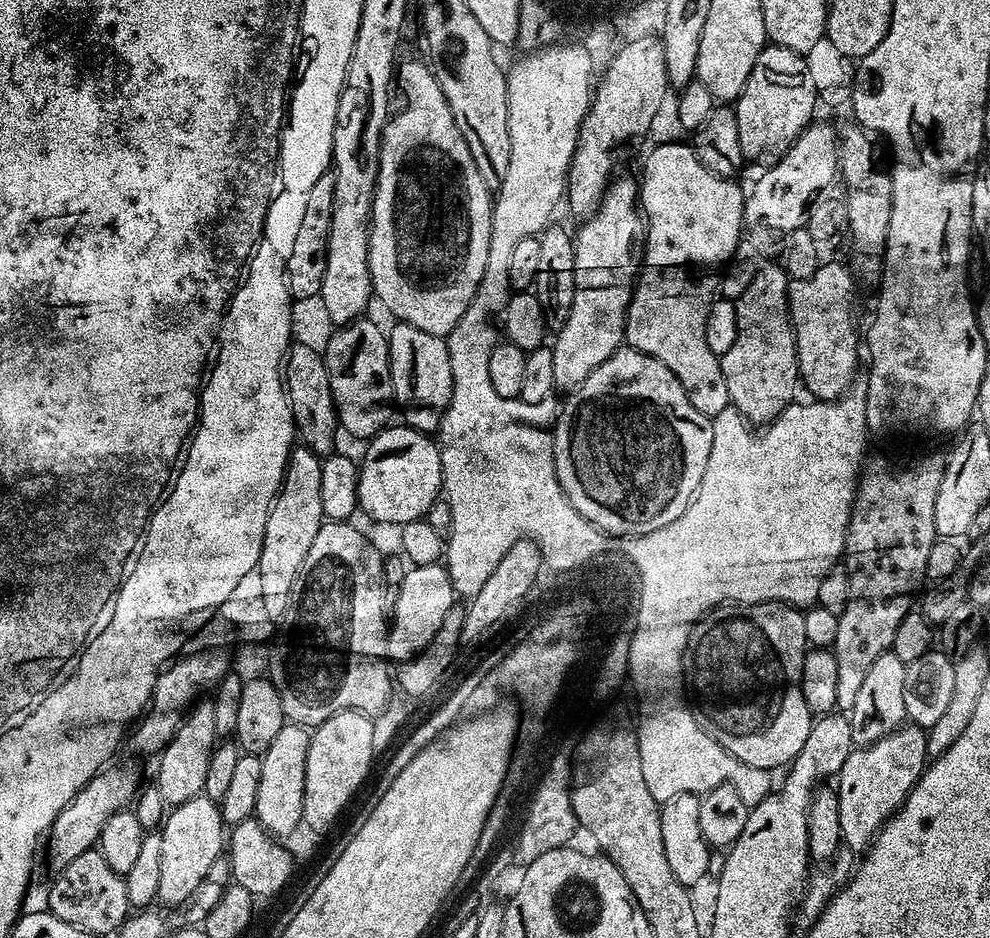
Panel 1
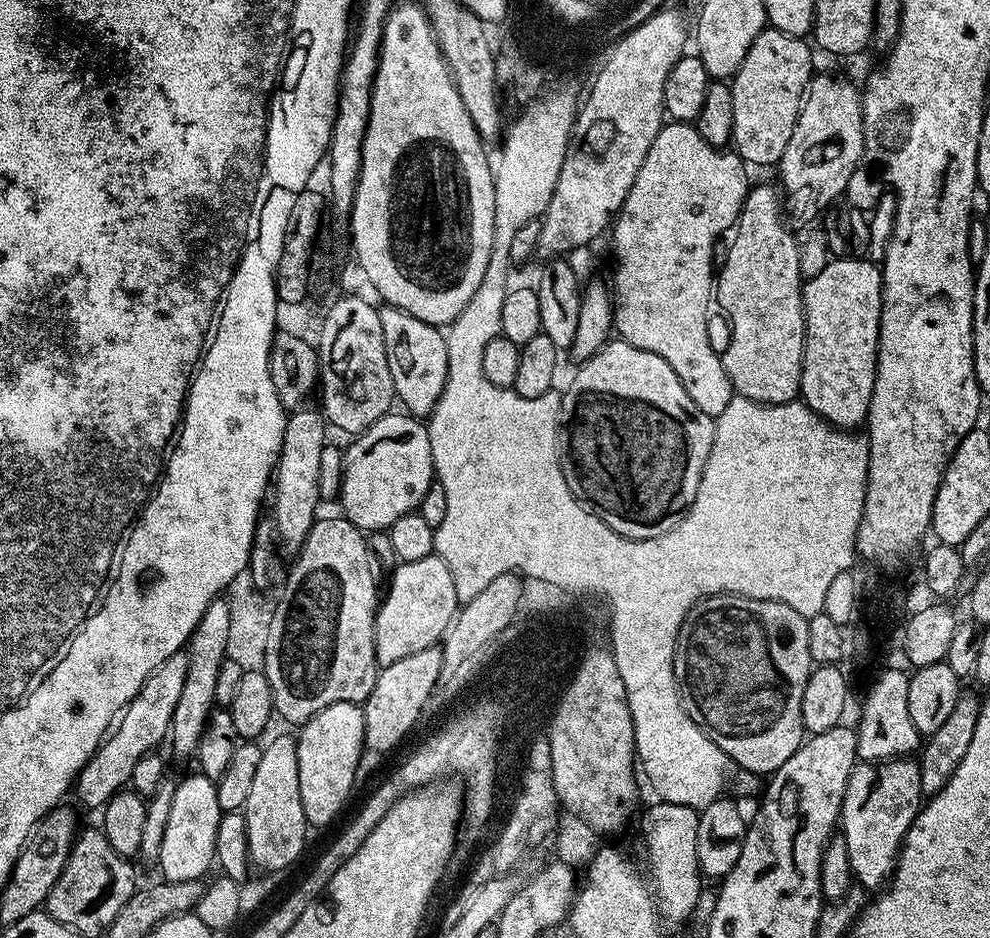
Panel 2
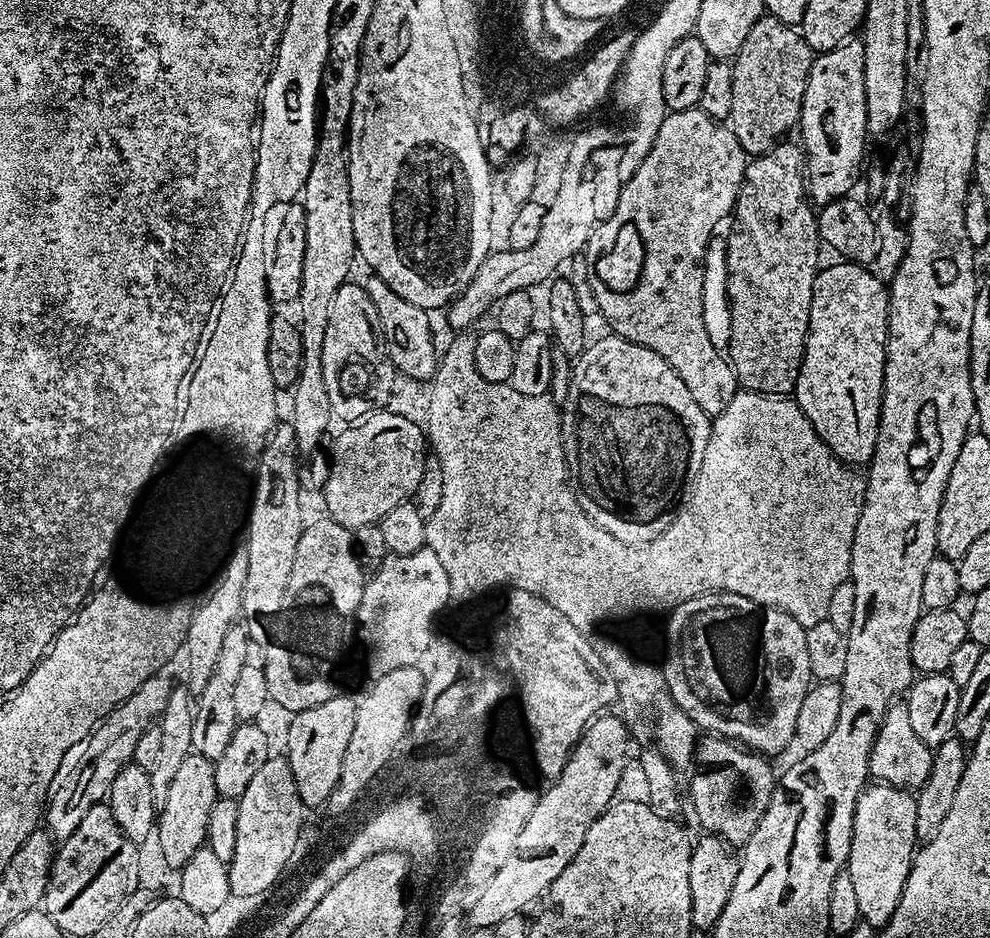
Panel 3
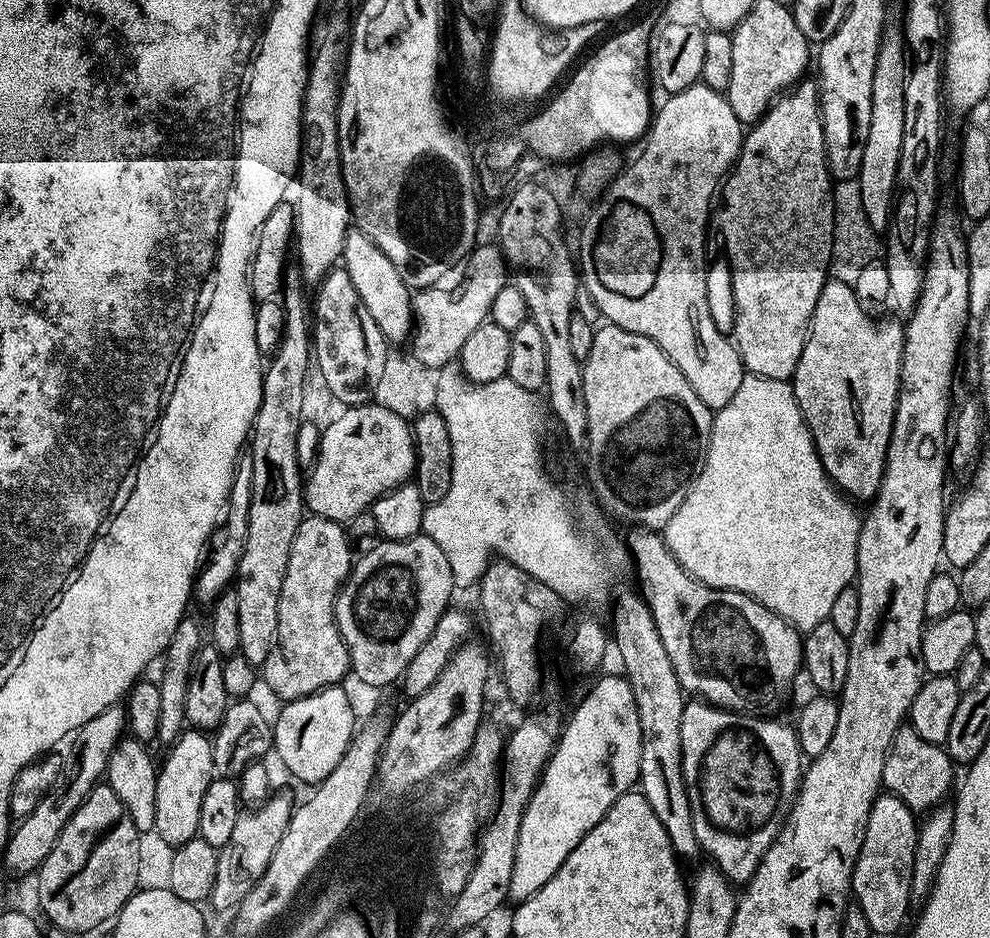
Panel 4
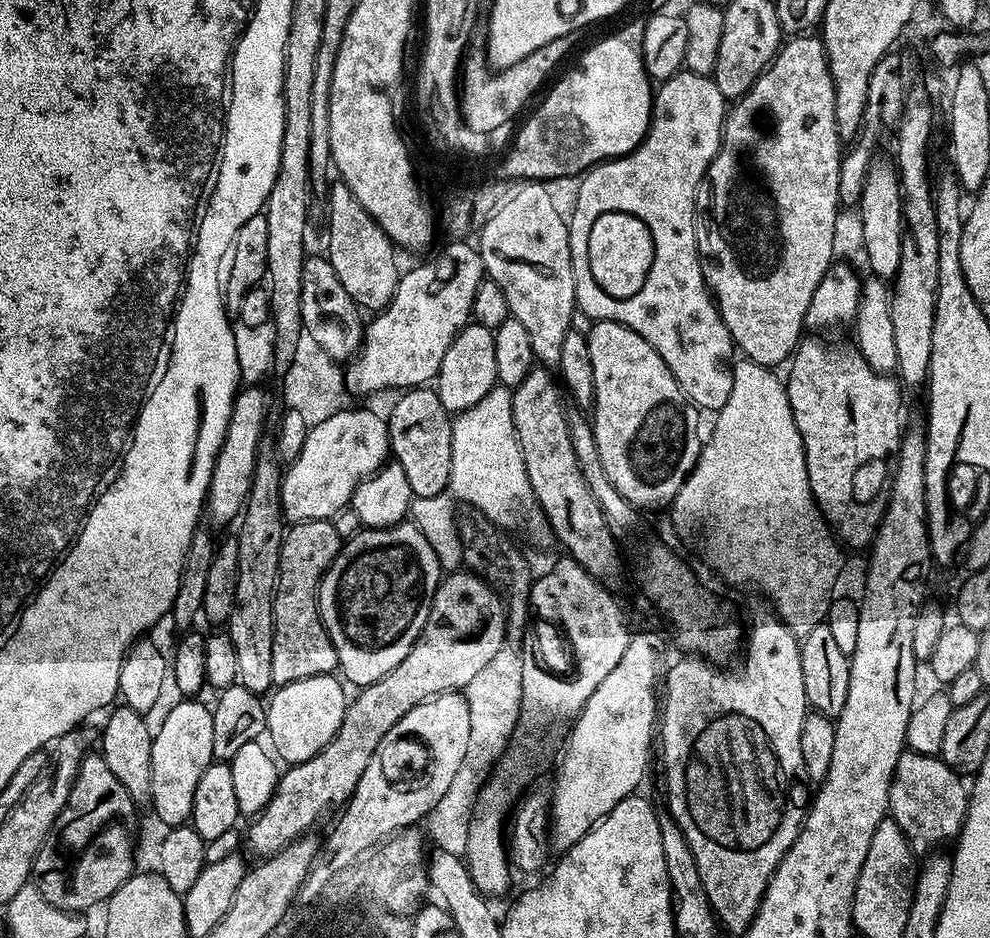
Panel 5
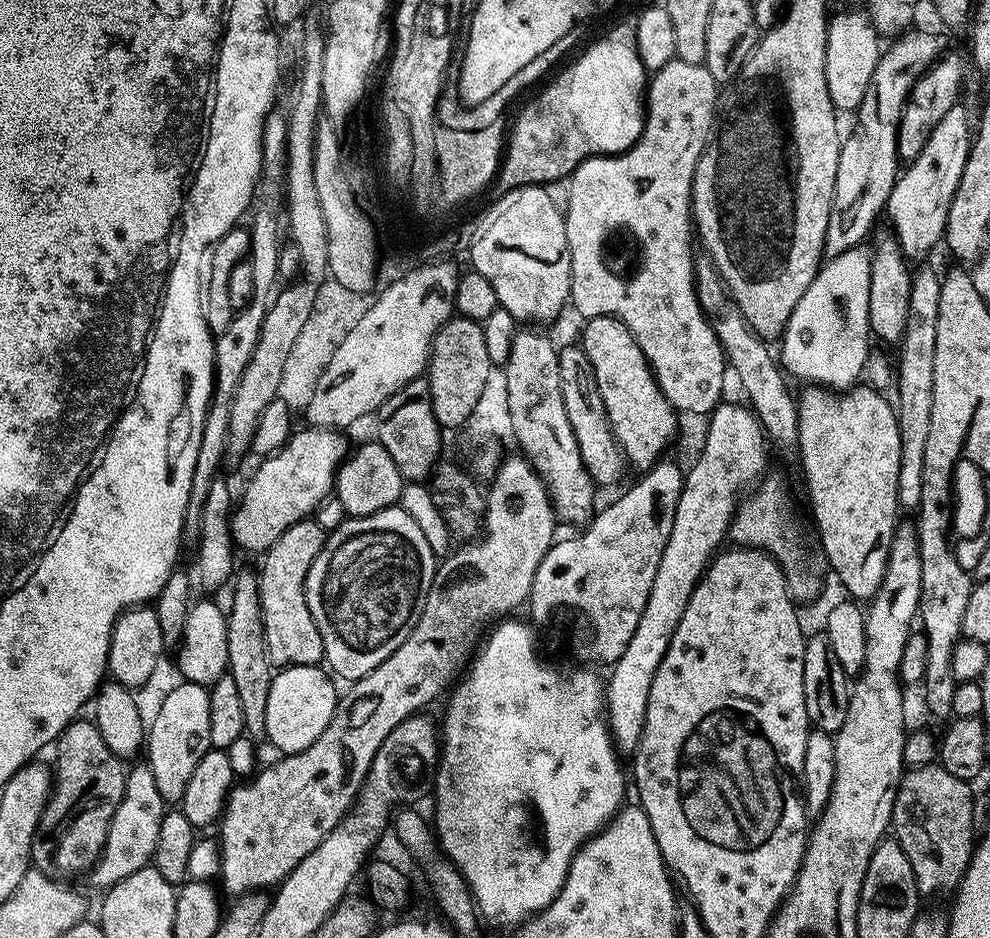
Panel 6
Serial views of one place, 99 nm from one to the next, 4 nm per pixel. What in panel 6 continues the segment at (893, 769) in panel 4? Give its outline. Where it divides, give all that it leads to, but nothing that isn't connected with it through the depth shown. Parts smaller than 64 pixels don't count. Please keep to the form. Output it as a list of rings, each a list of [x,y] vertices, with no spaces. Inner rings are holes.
[[[936,762],[909,767],[900,777],[900,786],[896,789],[894,798],[890,832],[900,843],[902,850],[906,850],[906,858],[910,858],[910,867],[914,869],[921,897],[940,896],[943,892],[952,894],[959,889],[960,879],[966,874],[974,851],[973,793],[974,788],[969,781],[956,778]]]

